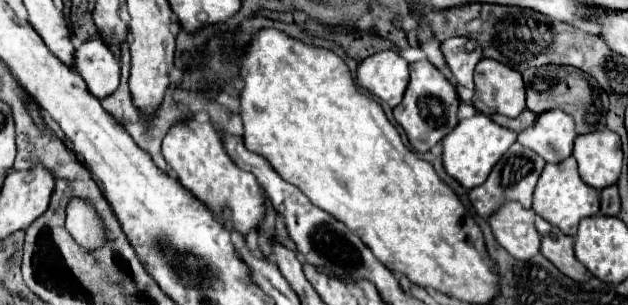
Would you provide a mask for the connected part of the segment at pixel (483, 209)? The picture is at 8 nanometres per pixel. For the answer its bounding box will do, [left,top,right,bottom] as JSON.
[468,143,546,219]

